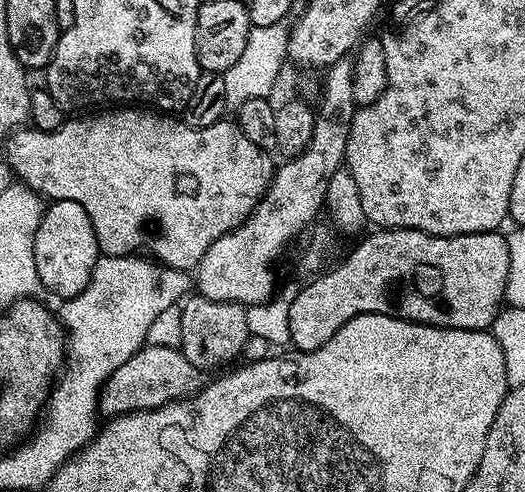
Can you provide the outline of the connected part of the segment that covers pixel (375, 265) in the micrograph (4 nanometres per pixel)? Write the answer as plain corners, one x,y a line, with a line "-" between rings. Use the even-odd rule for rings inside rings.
395,227
393,229
378,229
373,232
375,235
367,237
363,243
358,243
350,251
350,256
343,261
339,267
334,267
331,271
323,273
319,279
311,281
307,287
303,286
294,298
289,300
288,326
291,329
290,343
299,351
311,351
320,349
324,341
336,333
352,317
366,315
369,311
377,315
392,315
395,319
411,319
414,323
427,323
433,327
451,327
452,329
468,329
469,331
484,331
493,328
494,318
498,312
503,310
506,298
506,286
508,285
508,245
506,235
498,231
481,231
471,235
429,235
423,231
413,231
407,227

